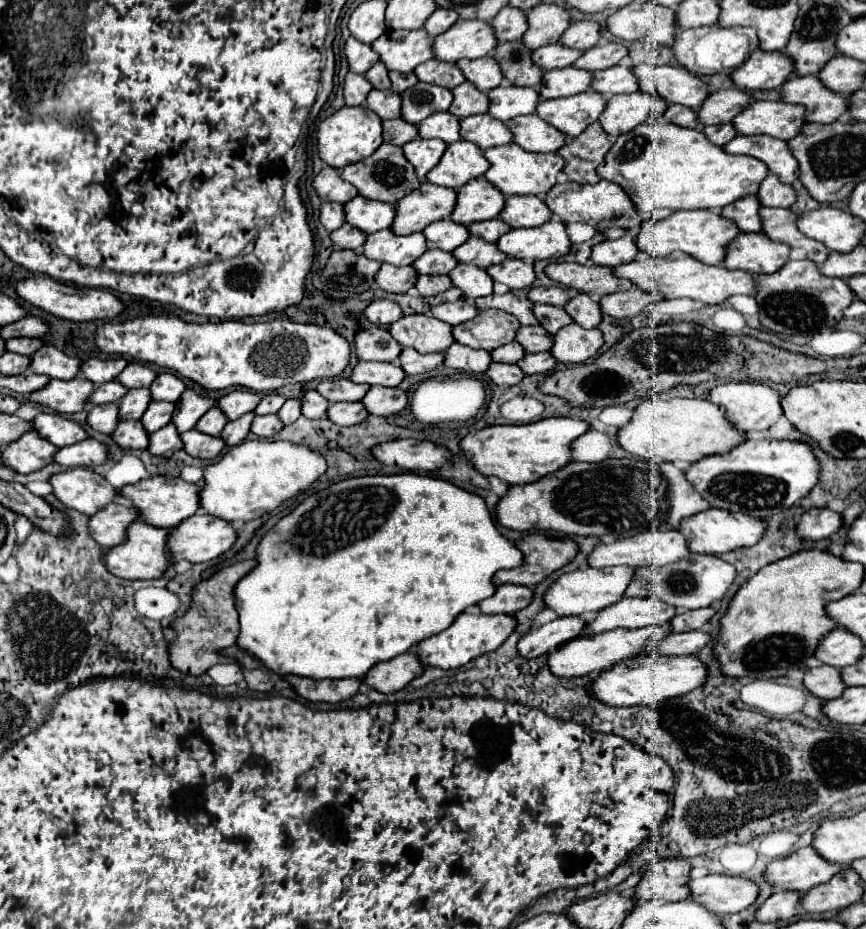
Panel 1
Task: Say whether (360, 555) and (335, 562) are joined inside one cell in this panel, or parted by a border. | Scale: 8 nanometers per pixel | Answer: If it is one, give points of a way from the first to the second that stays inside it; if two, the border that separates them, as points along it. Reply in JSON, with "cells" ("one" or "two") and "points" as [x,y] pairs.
{"cells":"one","points":[[352,551]]}

